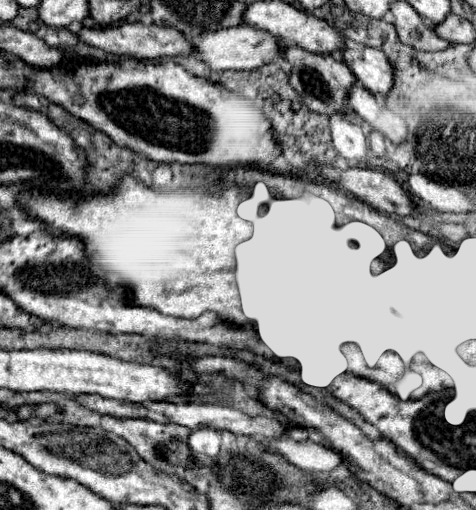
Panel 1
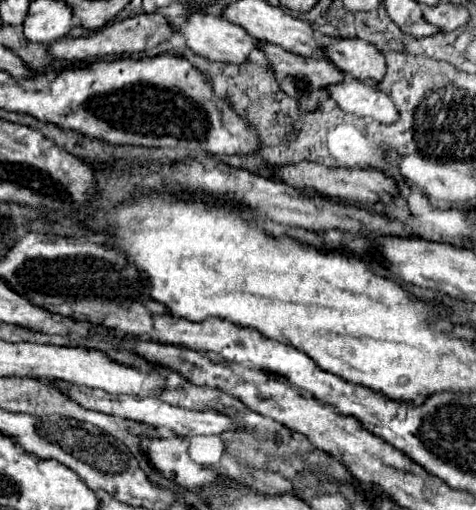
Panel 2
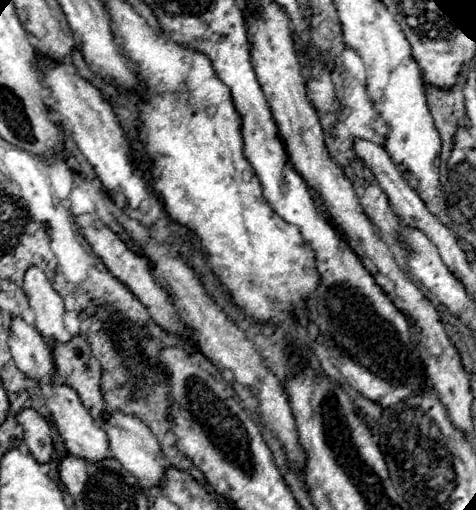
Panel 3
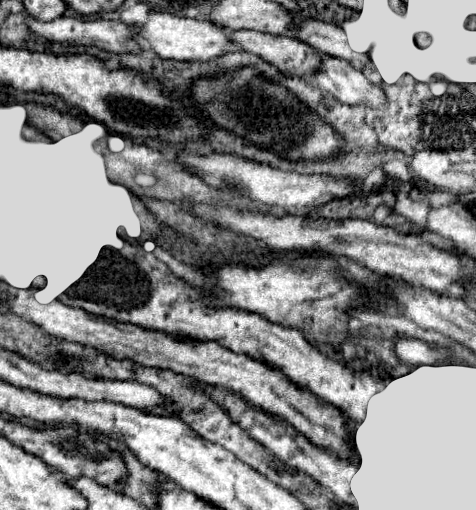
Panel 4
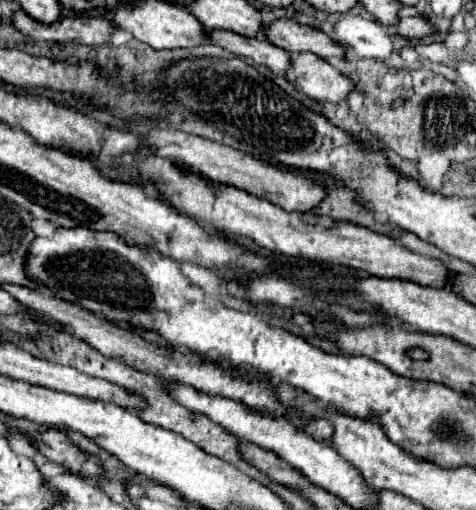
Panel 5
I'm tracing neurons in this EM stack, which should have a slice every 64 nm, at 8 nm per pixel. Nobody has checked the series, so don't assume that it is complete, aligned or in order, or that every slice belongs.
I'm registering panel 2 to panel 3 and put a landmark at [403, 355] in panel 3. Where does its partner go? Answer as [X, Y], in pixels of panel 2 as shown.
[43, 288]

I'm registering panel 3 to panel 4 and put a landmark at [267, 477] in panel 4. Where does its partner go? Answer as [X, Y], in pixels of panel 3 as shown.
[351, 59]

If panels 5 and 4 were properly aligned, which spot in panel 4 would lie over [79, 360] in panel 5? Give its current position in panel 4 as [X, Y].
[86, 364]

